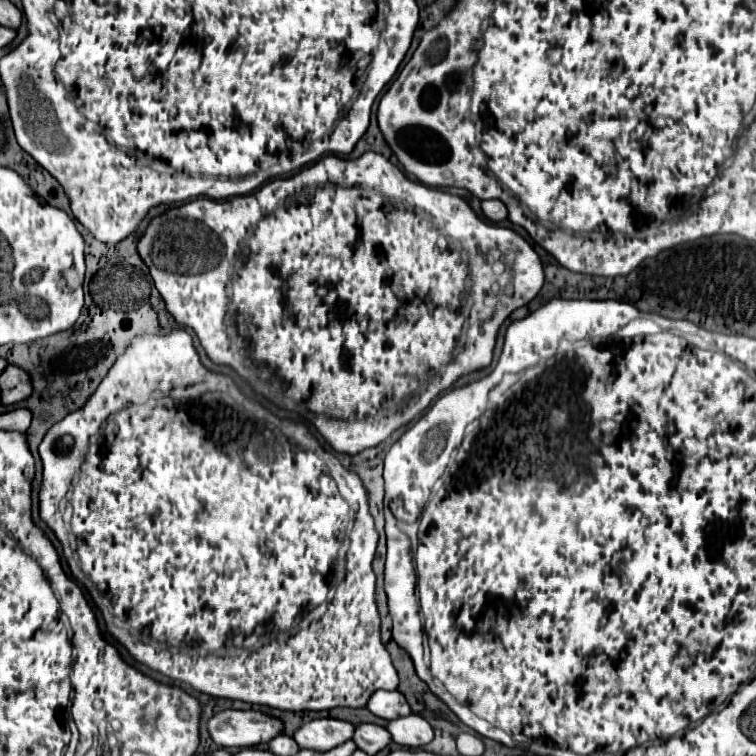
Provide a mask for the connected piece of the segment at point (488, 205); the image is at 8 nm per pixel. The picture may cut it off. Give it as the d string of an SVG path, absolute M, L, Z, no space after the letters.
M483 200L481 208L483 208L485 216L493 222L501 222L501 220L507 218L507 208L503 206L501 200Z

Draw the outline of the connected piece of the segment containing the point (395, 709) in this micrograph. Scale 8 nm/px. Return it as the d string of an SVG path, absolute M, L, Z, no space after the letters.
M377 690L371 698L369 698L369 704L367 708L379 716L379 718L385 718L385 720L395 720L395 718L401 718L401 716L409 716L411 714L411 708L405 700L405 696L397 690L393 692L385 692L385 690Z

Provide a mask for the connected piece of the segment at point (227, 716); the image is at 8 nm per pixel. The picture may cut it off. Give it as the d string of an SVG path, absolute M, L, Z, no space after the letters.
M223 710L209 720L209 732L223 748L247 748L283 734L283 722L259 710Z

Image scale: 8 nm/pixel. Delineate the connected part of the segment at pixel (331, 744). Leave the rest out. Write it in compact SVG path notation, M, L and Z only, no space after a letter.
M317 718L307 724L303 724L295 732L295 742L301 748L315 750L315 752L327 752L347 740L353 738L355 726L345 720L335 720L335 718Z

